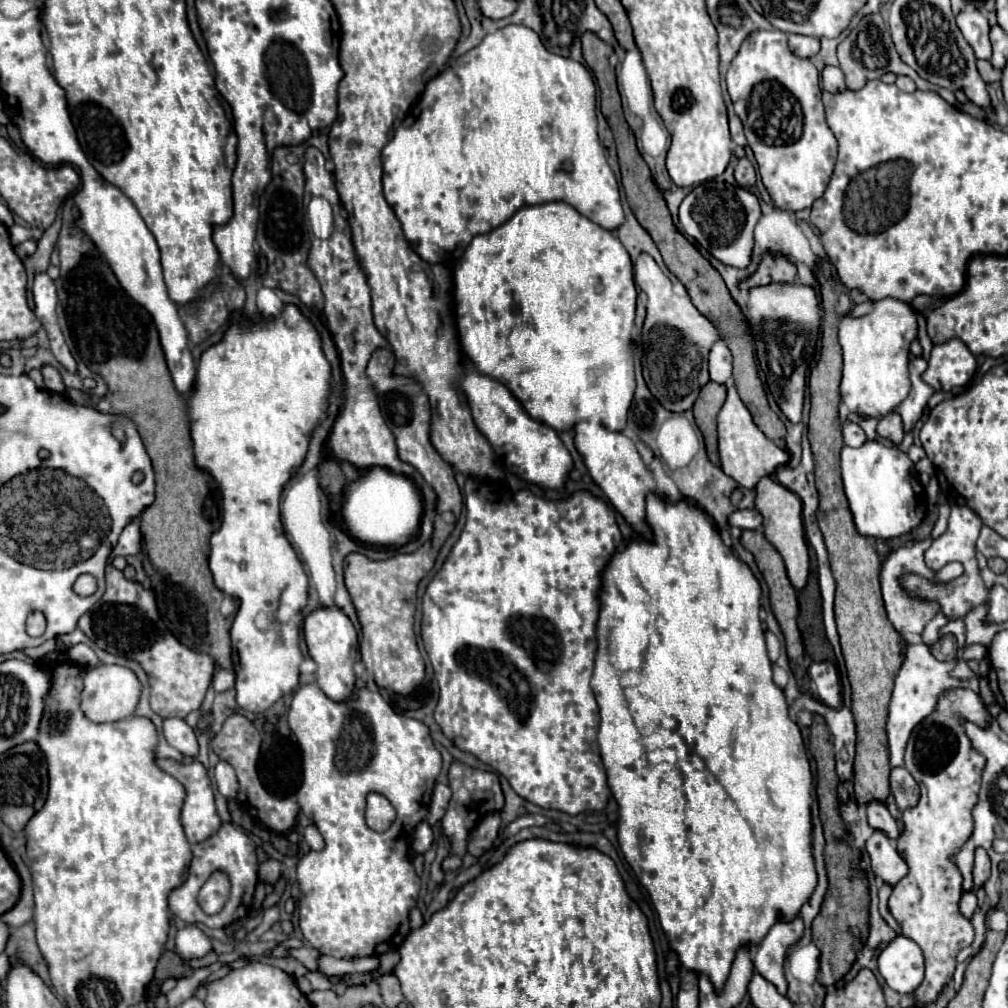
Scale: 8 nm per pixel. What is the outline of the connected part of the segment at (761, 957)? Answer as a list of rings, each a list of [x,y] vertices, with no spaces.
[[[802,917],[790,921],[790,923],[776,923],[768,935],[762,939],[762,943],[754,951],[754,969],[774,983],[774,987],[786,995],[788,983],[784,977],[784,959],[786,951],[798,943],[804,935],[804,923]]]

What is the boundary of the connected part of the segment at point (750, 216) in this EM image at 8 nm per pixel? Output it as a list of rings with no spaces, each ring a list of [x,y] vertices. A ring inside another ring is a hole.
[[[706,181],[694,187],[680,205],[678,219],[686,235],[690,235],[702,251],[716,257],[720,263],[746,269],[752,259],[752,233],[760,219],[760,203],[756,195],[738,185],[726,185],[716,181]]]

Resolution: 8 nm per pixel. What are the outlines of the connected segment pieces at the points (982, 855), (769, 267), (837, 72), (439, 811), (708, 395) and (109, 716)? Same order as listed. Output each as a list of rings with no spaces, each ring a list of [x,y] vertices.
[[[978,847],[974,861],[974,889],[982,887],[988,877],[990,877],[990,857],[982,847]]]
[[[764,253],[758,271],[748,281],[742,281],[740,289],[748,291],[770,283],[794,283],[794,279],[796,279],[796,267],[786,257],[774,257],[770,253]]]
[[[824,67],[824,71],[820,73],[822,75],[822,87],[830,93],[838,93],[838,91],[844,91],[846,85],[844,85],[844,73],[840,67]]]
[[[438,783],[438,785],[434,787],[430,811],[428,811],[428,817],[426,817],[426,821],[428,821],[430,825],[436,825],[436,823],[444,817],[446,807],[448,807],[448,801],[450,801],[450,787]]]
[[[706,383],[692,407],[694,411],[694,421],[698,425],[698,429],[704,435],[704,443],[706,443],[706,453],[708,459],[718,467],[720,465],[720,457],[718,457],[718,437],[716,437],[716,415],[722,407],[726,399],[726,387],[718,385],[718,383]]]
[[[98,665],[90,669],[84,677],[84,693],[82,693],[82,711],[94,723],[120,721],[134,715],[134,709],[140,701],[142,683],[134,671],[122,665]]]

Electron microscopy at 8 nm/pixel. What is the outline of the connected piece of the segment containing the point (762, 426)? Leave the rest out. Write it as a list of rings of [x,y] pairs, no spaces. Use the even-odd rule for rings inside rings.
[[[594,33],[582,35],[582,57],[584,57],[586,65],[594,71],[594,75],[598,79],[598,87],[600,87],[600,93],[602,93],[600,95],[600,109],[602,109],[602,115],[606,117],[606,121],[608,121],[612,133],[614,133],[616,151],[618,151],[618,163],[620,163],[620,173],[622,173],[622,187],[624,187],[624,193],[626,193],[626,201],[628,201],[630,209],[634,211],[638,223],[650,233],[652,241],[660,249],[662,259],[664,259],[666,267],[670,269],[670,273],[674,273],[680,279],[680,283],[686,287],[686,291],[688,291],[694,307],[708,321],[712,321],[712,325],[718,329],[720,337],[728,343],[728,349],[732,351],[732,357],[734,357],[734,383],[736,383],[736,389],[738,389],[740,399],[744,401],[744,405],[752,413],[754,423],[758,425],[758,429],[768,439],[782,441],[784,439],[784,433],[786,433],[786,427],[778,419],[778,415],[770,409],[768,399],[766,399],[766,393],[762,389],[762,383],[760,383],[760,377],[758,377],[758,371],[756,371],[756,363],[754,363],[754,351],[752,351],[752,345],[750,345],[748,323],[746,323],[740,307],[730,297],[730,293],[728,293],[728,289],[726,289],[720,273],[674,227],[672,217],[670,217],[670,211],[668,211],[668,207],[664,203],[664,197],[658,191],[658,187],[654,185],[652,175],[650,175],[650,169],[648,169],[646,161],[642,159],[640,151],[636,149],[634,135],[632,135],[632,131],[630,131],[630,127],[628,127],[628,123],[624,119],[624,113],[622,113],[620,95],[618,95],[618,87],[616,87],[616,73],[614,73],[614,69],[608,63],[608,59],[610,59],[612,53],[614,53],[614,49],[608,43],[604,43],[602,39],[598,39]]]

